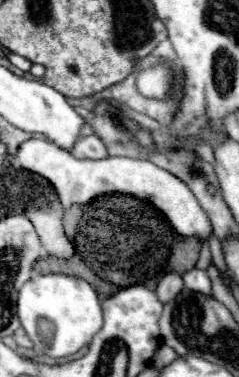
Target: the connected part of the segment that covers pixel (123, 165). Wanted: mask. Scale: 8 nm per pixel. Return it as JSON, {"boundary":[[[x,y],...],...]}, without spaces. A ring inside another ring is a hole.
{"boundary":[[[38,137],[24,141],[16,153],[16,159],[22,165],[22,169],[34,171],[46,177],[54,185],[64,209],[70,209],[72,205],[86,205],[98,195],[124,193],[124,195],[134,195],[138,199],[146,199],[154,207],[158,207],[168,217],[176,233],[182,237],[200,237],[200,241],[208,241],[212,235],[210,219],[196,201],[194,193],[188,189],[188,185],[184,185],[184,181],[180,181],[176,175],[168,173],[166,169],[160,169],[152,161],[130,159],[130,157],[108,157],[102,161],[76,159],[68,151],[56,147],[52,141]]]}

